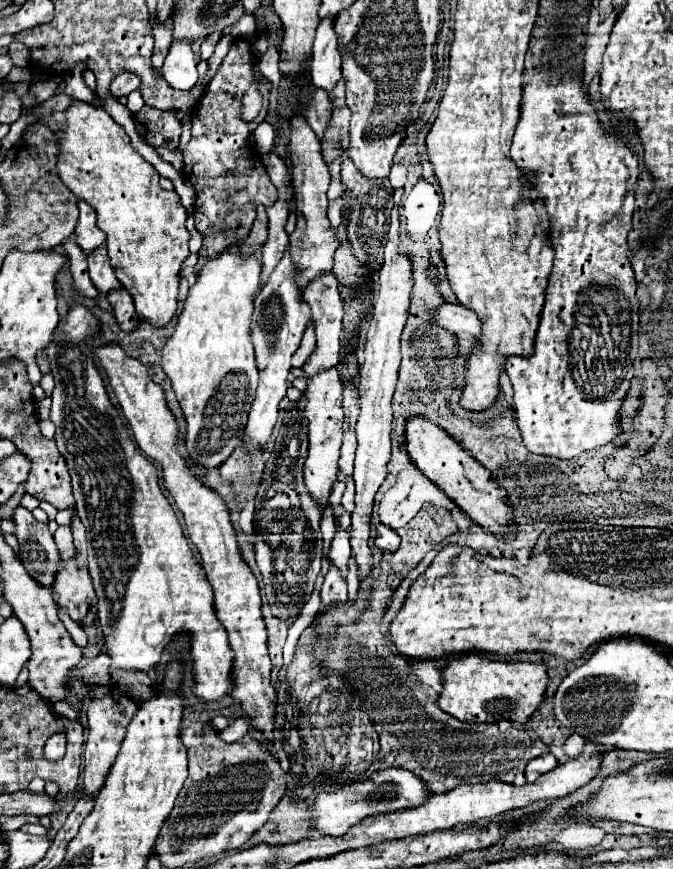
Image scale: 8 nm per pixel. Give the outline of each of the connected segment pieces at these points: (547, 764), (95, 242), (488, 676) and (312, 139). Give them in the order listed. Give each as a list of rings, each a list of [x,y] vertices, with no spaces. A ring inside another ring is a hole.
[[[550,752],[542,754],[542,756],[538,756],[538,758],[534,758],[534,760],[528,762],[528,766],[526,766],[526,780],[528,782],[536,782],[538,776],[554,770],[556,766],[558,766],[558,762],[556,762],[554,754],[550,754]]]
[[[78,200],[80,218],[76,224],[76,242],[84,252],[92,252],[104,244],[104,232],[96,226],[96,212],[84,200]]]
[[[468,654],[464,658],[452,660],[442,670],[442,674],[444,690],[440,694],[438,706],[454,718],[472,724],[494,724],[502,718],[524,724],[540,708],[548,688],[548,672],[544,664],[498,662],[478,654]]]
[[[302,116],[292,118],[292,130],[290,130],[290,154],[292,154],[292,174],[294,174],[294,192],[296,192],[296,230],[290,234],[288,248],[292,250],[292,262],[296,262],[296,270],[300,270],[300,278],[296,278],[296,284],[304,292],[304,288],[314,282],[320,276],[334,272],[334,252],[336,246],[340,246],[340,238],[336,234],[336,228],[330,226],[330,220],[326,216],[326,192],[330,186],[330,172],[328,164],[322,160],[320,154],[320,142],[308,122]]]

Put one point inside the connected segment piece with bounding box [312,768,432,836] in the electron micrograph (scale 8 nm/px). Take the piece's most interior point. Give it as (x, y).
(393, 789)

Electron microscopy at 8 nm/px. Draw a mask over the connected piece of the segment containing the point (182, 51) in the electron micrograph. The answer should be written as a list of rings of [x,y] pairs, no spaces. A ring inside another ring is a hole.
[[[174,40],[164,60],[162,74],[174,90],[192,90],[198,80],[196,66],[198,62],[196,62],[196,54],[192,52],[190,42]]]

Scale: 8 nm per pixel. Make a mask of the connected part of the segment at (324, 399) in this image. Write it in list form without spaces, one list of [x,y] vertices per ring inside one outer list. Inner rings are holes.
[[[330,368],[324,370],[312,378],[308,378],[306,388],[306,418],[308,418],[308,458],[304,462],[304,484],[310,494],[310,498],[324,508],[330,504],[332,486],[338,476],[338,458],[340,458],[340,446],[342,446],[342,382],[338,378],[338,370]]]

